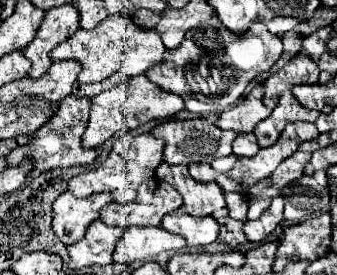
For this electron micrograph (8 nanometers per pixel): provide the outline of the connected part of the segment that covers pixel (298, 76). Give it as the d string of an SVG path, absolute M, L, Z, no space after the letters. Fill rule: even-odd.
M295 56L279 72L275 72L263 82L265 86L263 102L267 108L275 108L277 98L283 90L289 90L291 86L297 84L317 84L317 78L319 78L317 64L313 64L313 60L309 60L307 56Z

